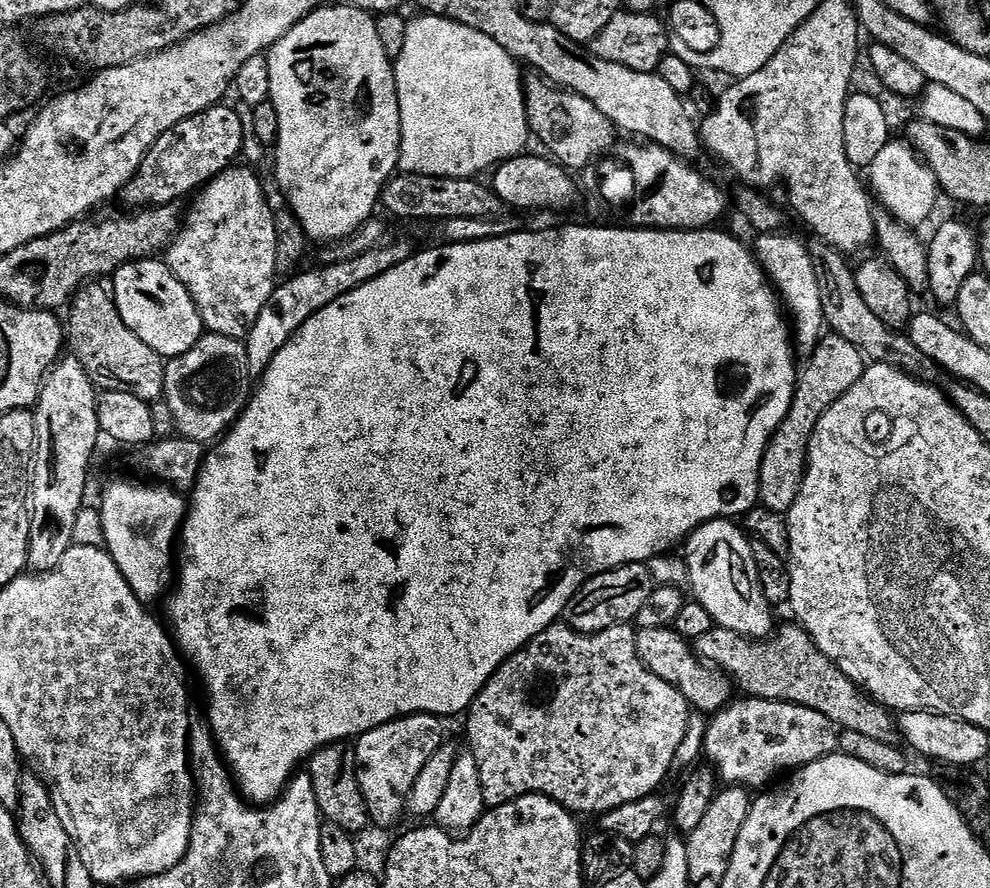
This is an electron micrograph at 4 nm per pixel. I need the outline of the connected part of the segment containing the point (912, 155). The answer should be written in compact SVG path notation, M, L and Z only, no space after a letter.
M892 138L879 151L878 158L874 160L870 169L870 175L872 175L870 188L875 199L885 210L892 212L894 218L898 218L906 225L917 226L916 224L924 224L931 218L932 211L936 208L938 185L934 174L921 160L916 149L903 139L900 140Z

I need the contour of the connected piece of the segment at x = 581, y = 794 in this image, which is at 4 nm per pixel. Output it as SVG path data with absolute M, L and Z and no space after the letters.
M557 622L542 630L542 634L538 634L530 643L522 646L522 650L518 650L506 662L502 662L502 666L490 677L486 686L482 686L482 690L474 698L466 713L467 747L474 754L474 762L478 762L478 782L482 782L482 798L488 808L497 808L518 799L519 796L531 794L550 798L573 814L581 814L580 812L603 814L661 791L659 788L663 786L664 779L670 776L674 754L686 734L690 705L683 694L674 690L674 686L670 686L670 682L662 682L658 674L650 674L650 670L646 670L646 666L638 658L636 634L637 629L631 623L610 626L610 630L583 636L581 632L569 628L567 623Z

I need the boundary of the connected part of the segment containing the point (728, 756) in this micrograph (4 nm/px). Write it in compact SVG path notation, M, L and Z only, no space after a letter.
M736 698L729 703L727 708L715 713L709 719L704 756L725 785L740 785L747 790L754 790L754 788L763 789L771 785L777 779L775 776L779 772L791 773L797 768L803 768L805 764L833 755L837 748L838 729L830 722L830 718L826 718L826 714L818 714L818 710L810 710L806 706L787 704L777 700Z

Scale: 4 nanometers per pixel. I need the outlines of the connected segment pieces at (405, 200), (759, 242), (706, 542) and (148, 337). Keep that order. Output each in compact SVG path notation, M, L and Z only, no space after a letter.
M404 172L397 174L388 181L382 197L382 208L400 220L453 220L454 218L482 218L483 220L501 215L502 205L494 190L487 183L479 184L476 178L442 178L441 176L427 176Z
M788 230L766 232L757 235L755 239L754 255L760 267L764 269L764 274L769 284L772 285L779 303L783 305L790 317L795 351L801 357L807 358L812 355L813 350L818 346L820 337L826 332L822 298L818 291L818 278L814 275L812 249L807 243L804 245L798 237L791 236Z
M728 518L711 520L688 535L682 555L688 567L690 596L692 592L691 599L706 606L706 614L710 614L715 627L734 630L734 634L749 636L751 640L762 640L774 631L774 608L766 594L762 594L762 582L752 553L753 541L739 523L732 522Z
M163 259L123 264L111 277L110 293L126 326L163 358L186 354L205 335L204 323L186 286L174 278Z

